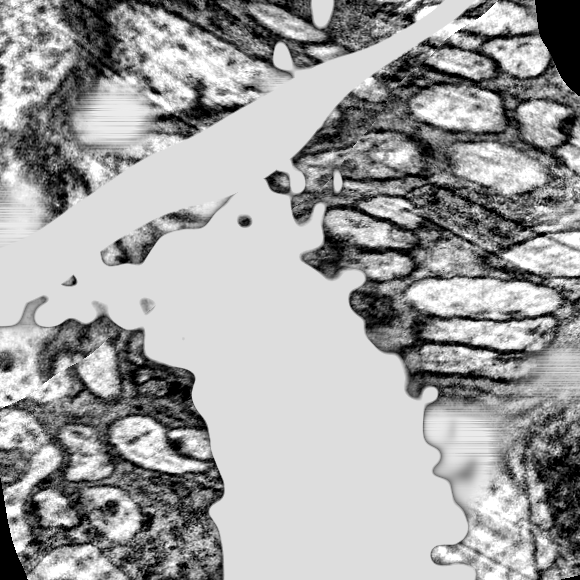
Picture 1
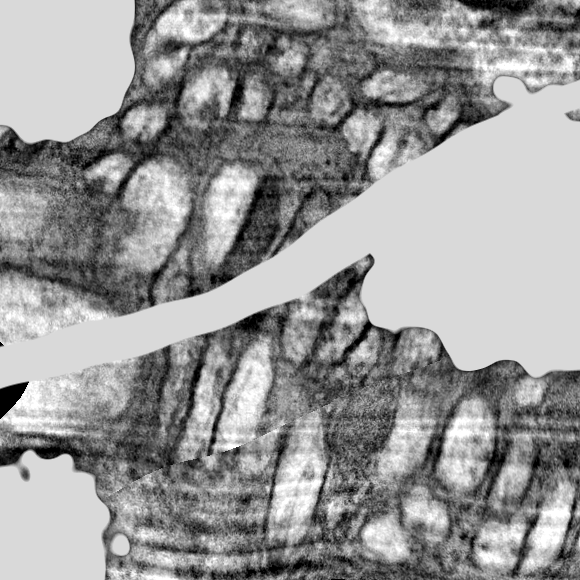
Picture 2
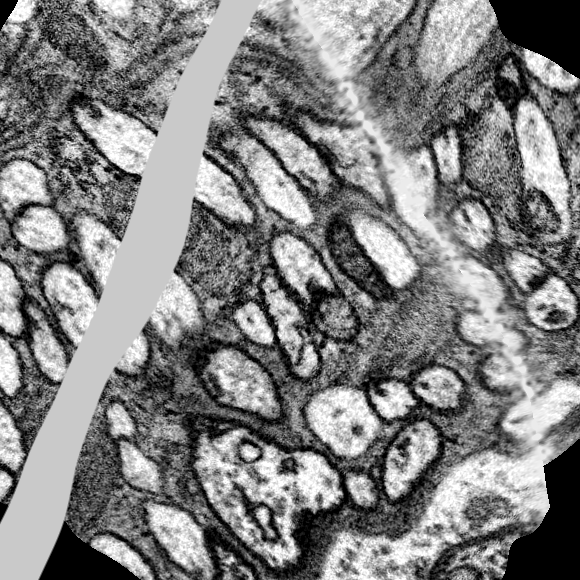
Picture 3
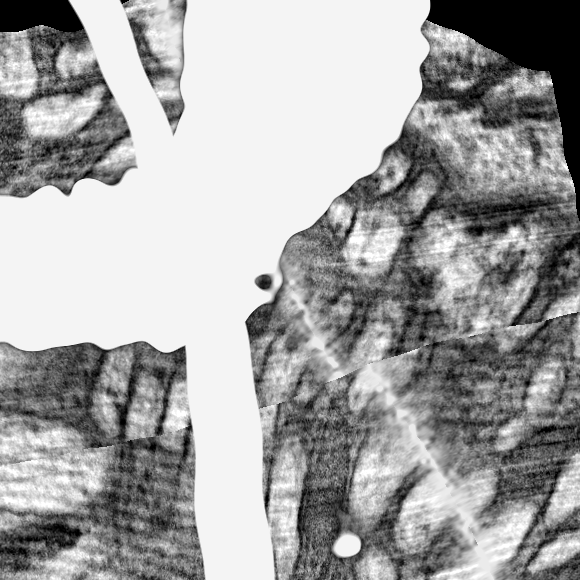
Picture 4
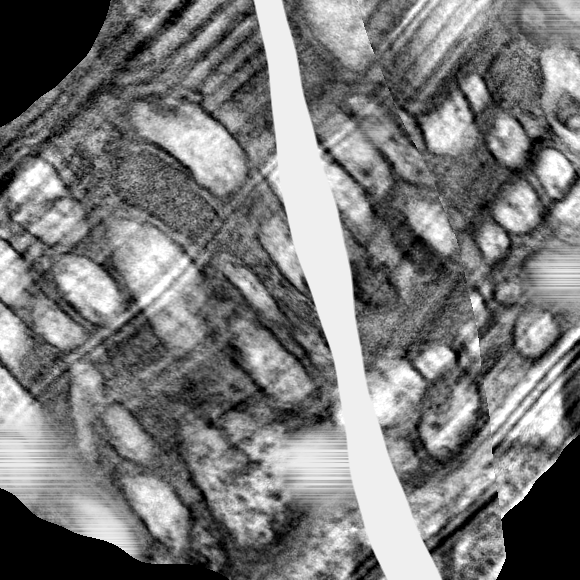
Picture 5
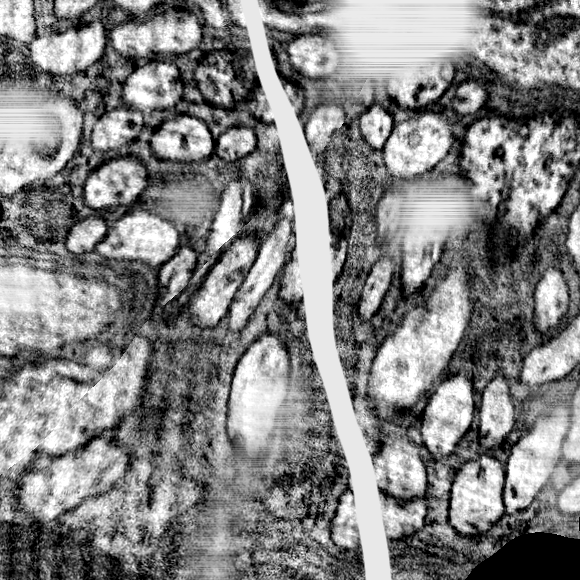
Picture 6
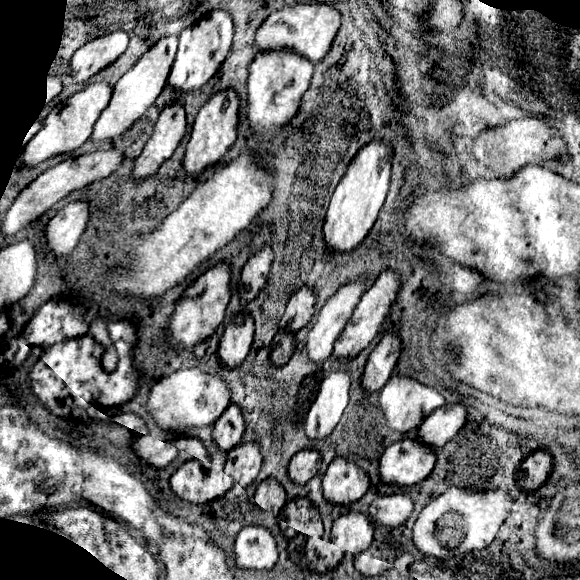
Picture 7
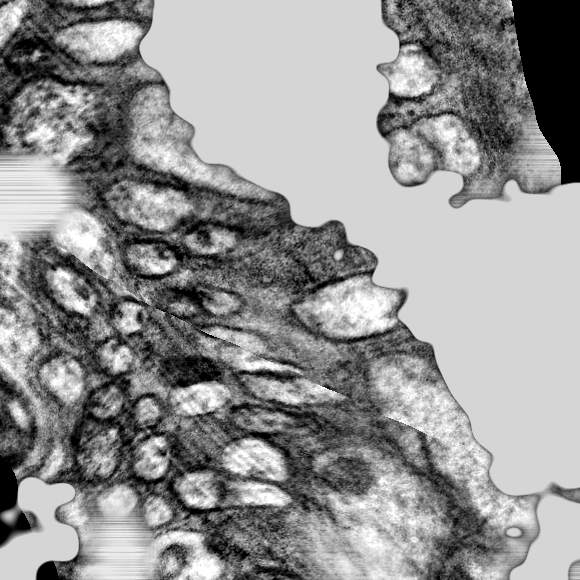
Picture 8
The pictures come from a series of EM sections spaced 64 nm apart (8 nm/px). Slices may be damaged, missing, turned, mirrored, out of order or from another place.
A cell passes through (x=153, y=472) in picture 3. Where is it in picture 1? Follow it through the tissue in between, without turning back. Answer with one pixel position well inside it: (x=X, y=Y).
(x=271, y=17)

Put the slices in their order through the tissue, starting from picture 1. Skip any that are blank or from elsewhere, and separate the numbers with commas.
1, 2, 3, 4, 5, 6, 7, 8

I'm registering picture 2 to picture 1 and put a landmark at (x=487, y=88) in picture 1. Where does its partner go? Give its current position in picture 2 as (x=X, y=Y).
(x=475, y=503)

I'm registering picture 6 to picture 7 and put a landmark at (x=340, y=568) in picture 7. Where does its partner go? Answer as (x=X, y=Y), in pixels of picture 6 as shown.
(x=189, y=56)

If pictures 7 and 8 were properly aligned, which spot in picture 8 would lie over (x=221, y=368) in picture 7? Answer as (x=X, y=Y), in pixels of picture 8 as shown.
(x=131, y=256)

